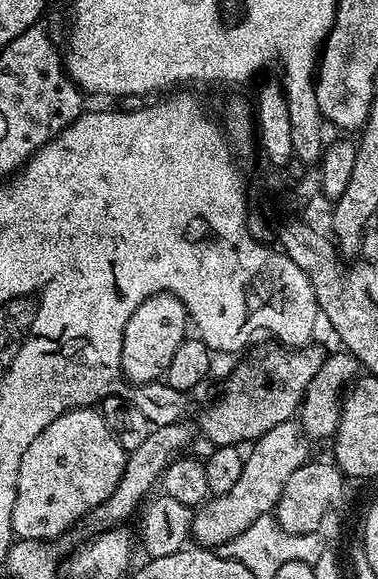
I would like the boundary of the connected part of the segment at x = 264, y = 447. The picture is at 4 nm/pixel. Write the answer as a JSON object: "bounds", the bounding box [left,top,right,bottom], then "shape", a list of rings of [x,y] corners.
{"bounds":[192,420,310,547],"shape":[[[296,420],[271,427],[262,437],[252,442],[250,453],[244,454],[243,472],[231,487],[231,491],[210,496],[193,514],[192,540],[201,547],[218,547],[251,527],[260,516],[276,510],[279,495],[295,470],[310,460],[306,434]]]}

